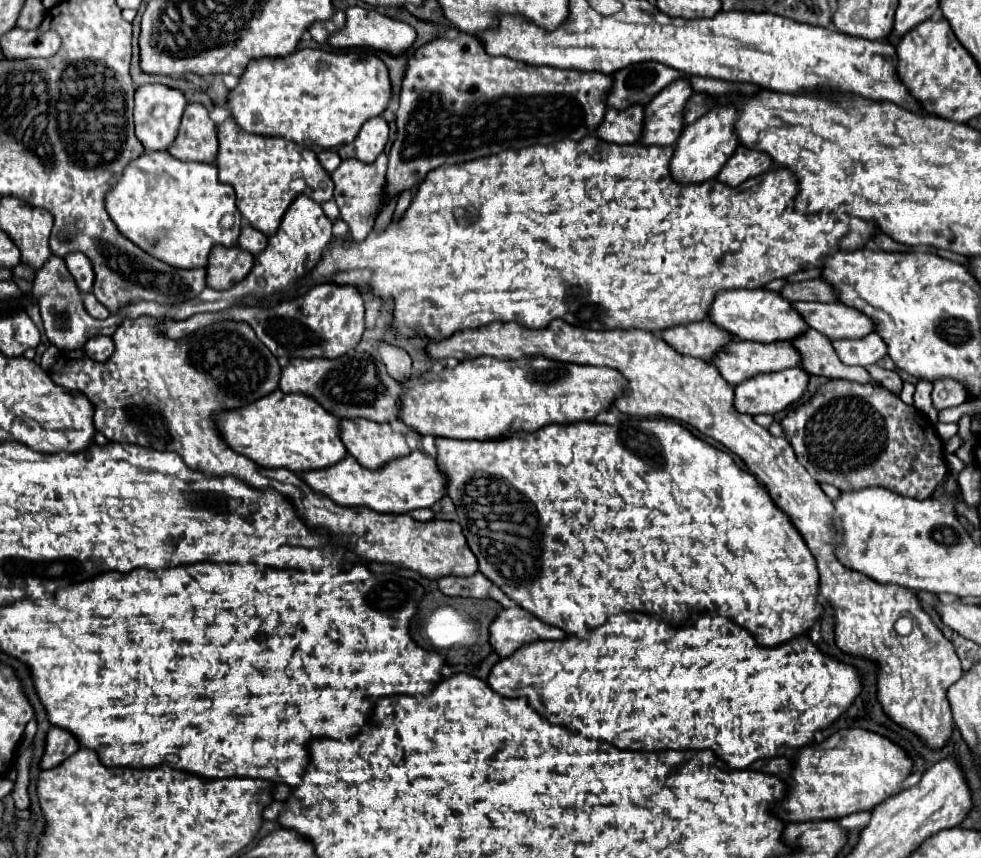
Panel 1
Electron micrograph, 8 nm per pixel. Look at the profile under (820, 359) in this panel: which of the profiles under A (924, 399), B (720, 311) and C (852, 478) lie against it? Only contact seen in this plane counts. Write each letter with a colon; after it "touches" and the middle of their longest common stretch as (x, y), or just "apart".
A: apart
B: touches (801, 334)
C: touches (851, 380)

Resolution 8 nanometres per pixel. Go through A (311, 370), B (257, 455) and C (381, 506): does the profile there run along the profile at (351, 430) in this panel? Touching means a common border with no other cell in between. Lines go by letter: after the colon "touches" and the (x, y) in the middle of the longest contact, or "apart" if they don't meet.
A: touches (366, 419)
B: touches (341, 438)
C: touches (377, 468)

